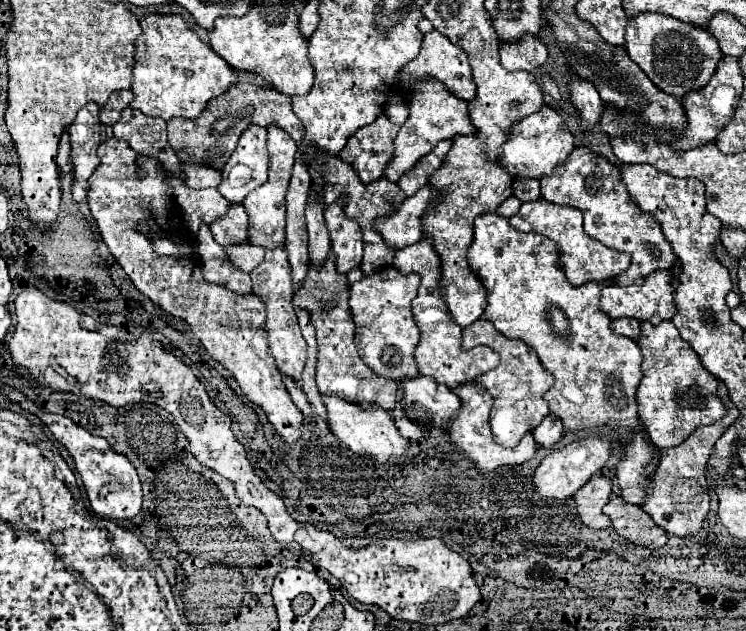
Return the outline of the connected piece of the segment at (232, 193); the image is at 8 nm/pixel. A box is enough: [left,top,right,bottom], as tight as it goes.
[219,125,267,203]

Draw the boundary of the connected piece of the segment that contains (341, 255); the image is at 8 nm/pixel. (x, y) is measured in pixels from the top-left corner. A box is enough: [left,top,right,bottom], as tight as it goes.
[325,197,363,273]

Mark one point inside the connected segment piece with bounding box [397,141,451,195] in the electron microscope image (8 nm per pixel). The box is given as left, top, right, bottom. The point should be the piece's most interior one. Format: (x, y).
(418, 176)

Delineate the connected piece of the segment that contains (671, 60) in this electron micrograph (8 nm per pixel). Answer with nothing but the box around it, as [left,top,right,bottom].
[625,13,723,99]

